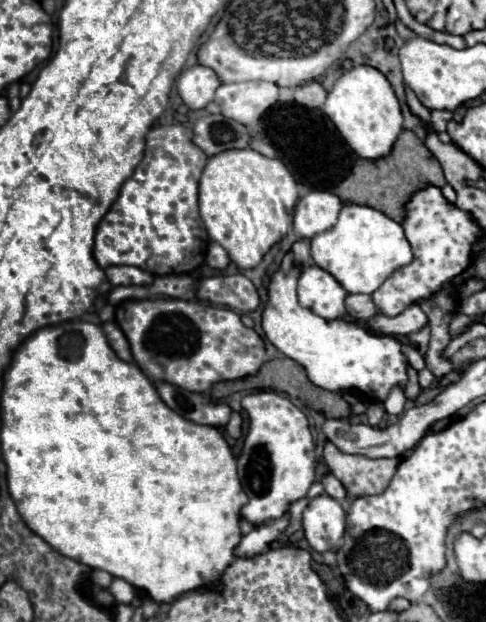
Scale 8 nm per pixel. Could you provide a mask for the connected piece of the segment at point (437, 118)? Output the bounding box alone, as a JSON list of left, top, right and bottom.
[432,110,452,132]

